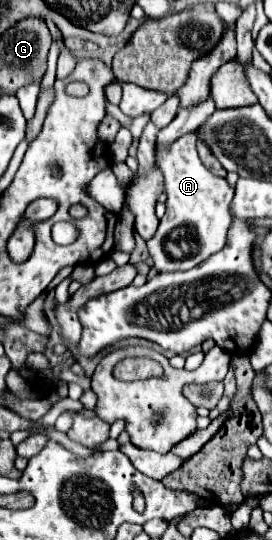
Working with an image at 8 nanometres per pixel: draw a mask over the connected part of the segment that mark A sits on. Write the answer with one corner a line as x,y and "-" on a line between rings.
187,134
175,140
169,148
157,152
159,168
165,176
167,212
159,222
159,228
151,240
147,240
153,266
159,272
189,270
201,264
211,254
219,252
227,244
227,232
231,228
231,200
233,186
225,178
215,176
197,154
197,136

